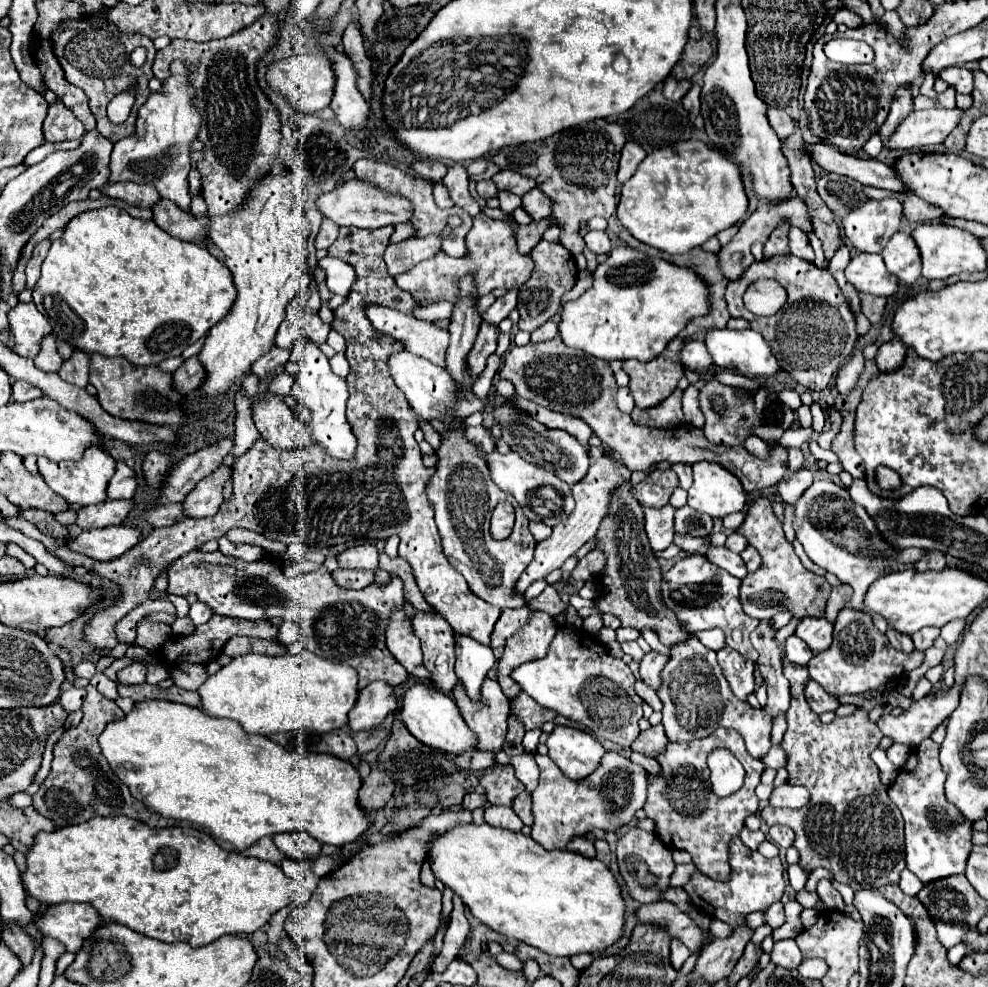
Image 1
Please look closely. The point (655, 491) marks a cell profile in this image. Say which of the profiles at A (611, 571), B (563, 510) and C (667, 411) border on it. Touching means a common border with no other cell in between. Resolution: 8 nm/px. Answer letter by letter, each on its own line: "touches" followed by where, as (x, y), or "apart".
A: touches (637, 499)
B: apart
C: apart

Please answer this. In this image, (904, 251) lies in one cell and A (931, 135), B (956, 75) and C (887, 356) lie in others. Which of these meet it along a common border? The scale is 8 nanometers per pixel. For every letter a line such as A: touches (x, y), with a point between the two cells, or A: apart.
A: apart
B: apart
C: apart

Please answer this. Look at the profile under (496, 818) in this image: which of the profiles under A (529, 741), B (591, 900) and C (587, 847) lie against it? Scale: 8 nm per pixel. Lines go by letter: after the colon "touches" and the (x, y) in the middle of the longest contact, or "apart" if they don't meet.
A: apart
B: touches (502, 827)
C: apart

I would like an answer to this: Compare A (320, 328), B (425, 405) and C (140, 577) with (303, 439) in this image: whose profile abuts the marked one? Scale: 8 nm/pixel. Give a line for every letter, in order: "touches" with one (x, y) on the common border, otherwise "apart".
A: apart
B: apart
C: touches (286, 448)

